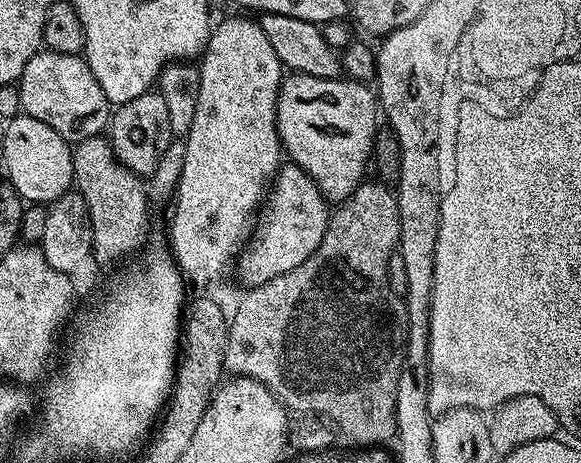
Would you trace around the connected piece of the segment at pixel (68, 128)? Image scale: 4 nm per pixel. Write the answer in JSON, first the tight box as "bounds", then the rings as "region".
{"bounds":[16,51,112,143],"region":[[[39,51],[28,59],[22,76],[16,82],[20,91],[22,113],[32,119],[40,119],[40,123],[48,123],[52,131],[56,131],[65,141],[77,143],[89,137],[99,136],[109,126],[112,116],[110,100],[100,91],[100,83],[96,83],[96,75],[88,67],[85,56],[77,53],[52,53]]]}

